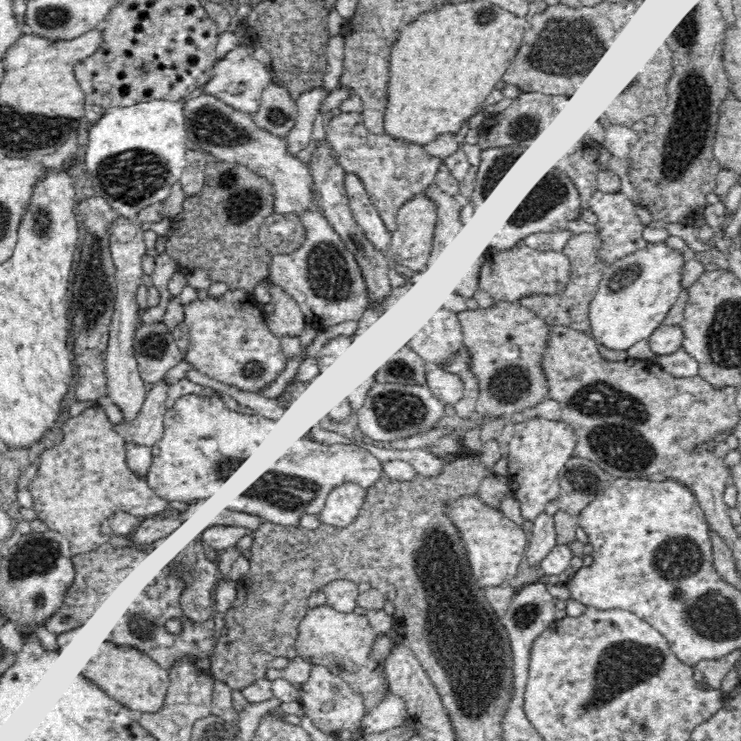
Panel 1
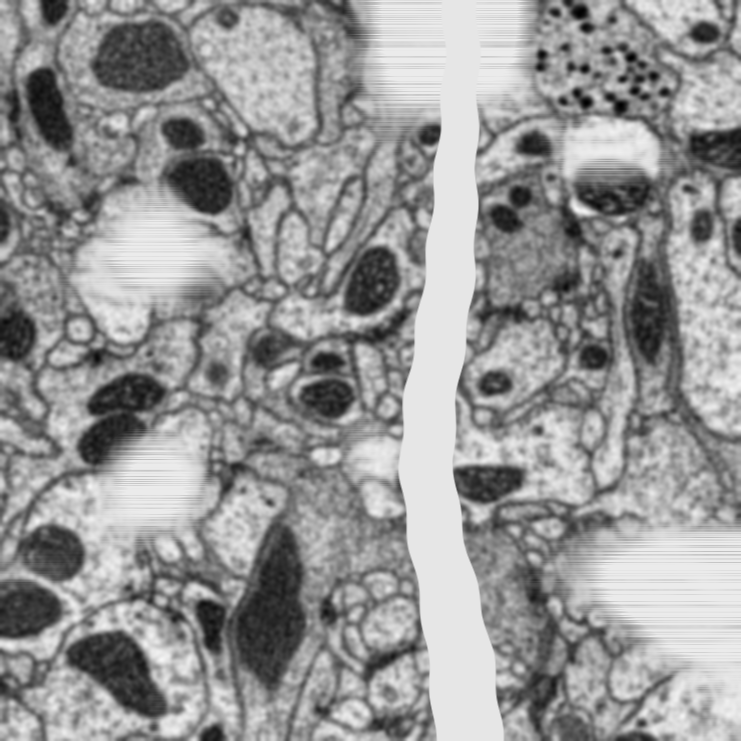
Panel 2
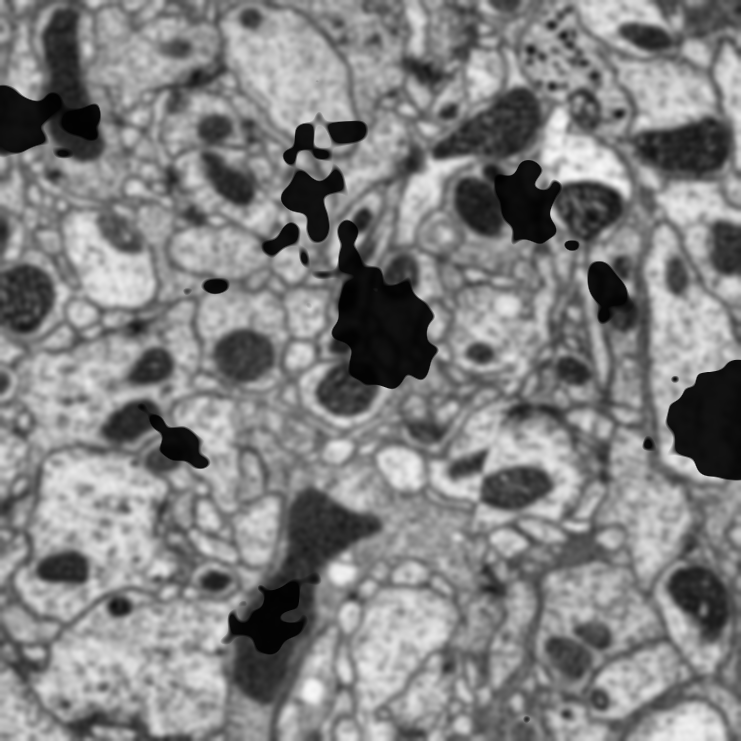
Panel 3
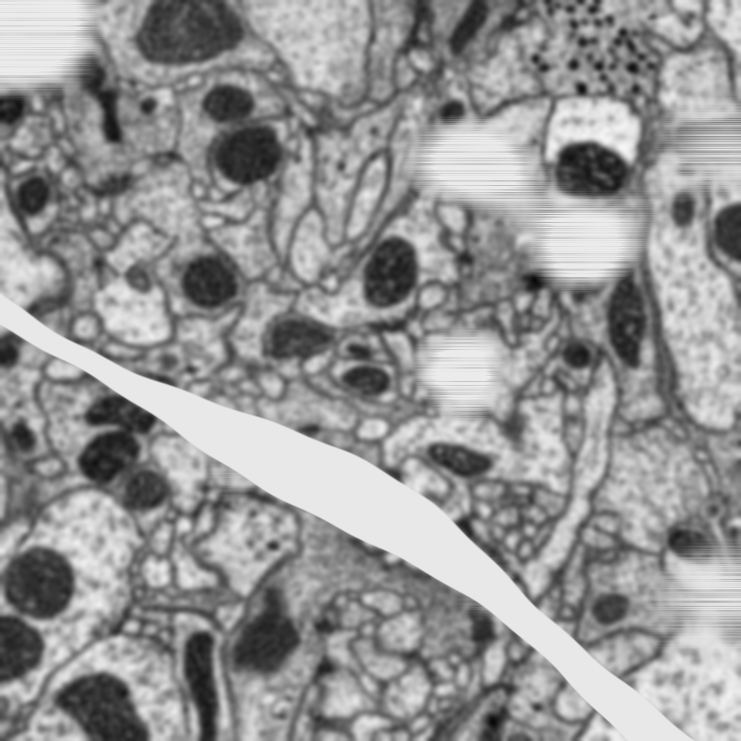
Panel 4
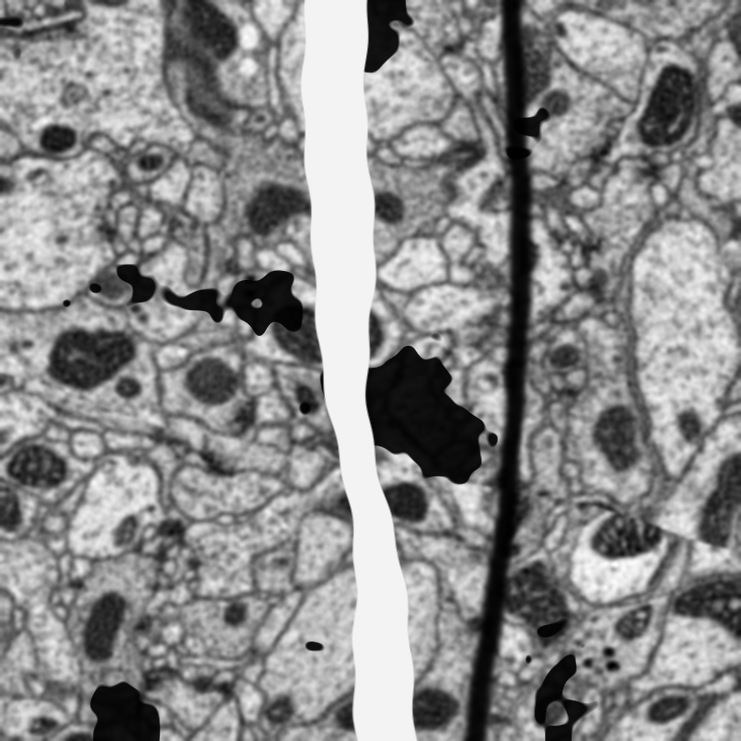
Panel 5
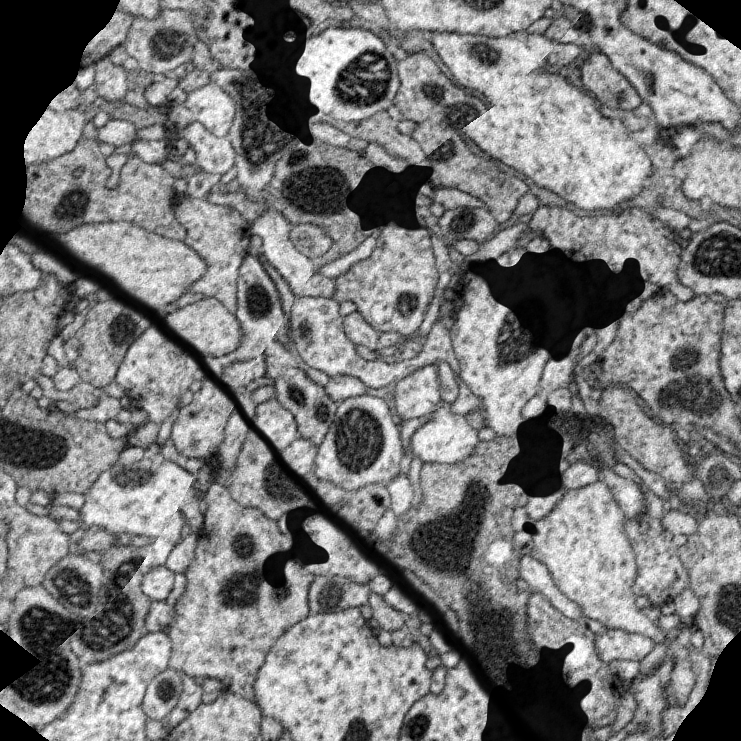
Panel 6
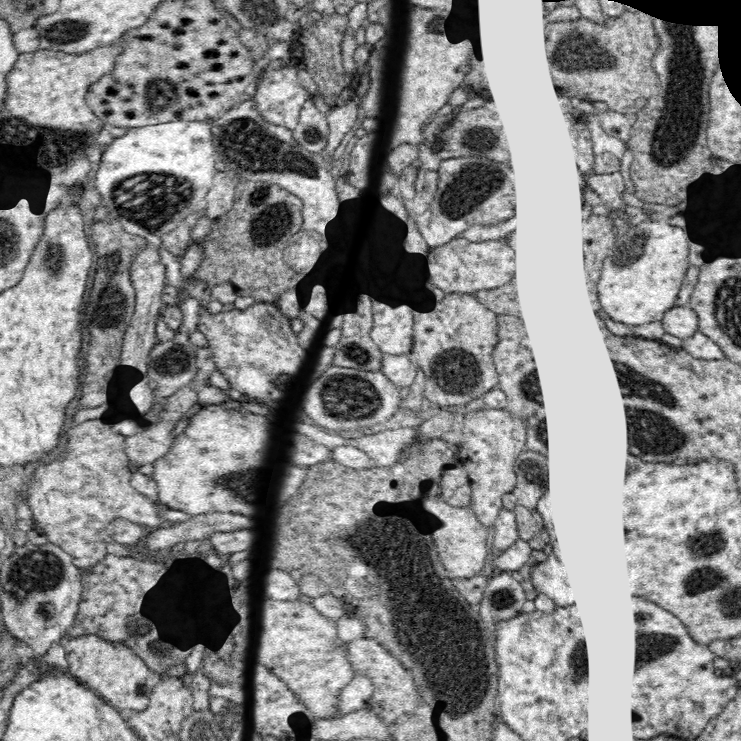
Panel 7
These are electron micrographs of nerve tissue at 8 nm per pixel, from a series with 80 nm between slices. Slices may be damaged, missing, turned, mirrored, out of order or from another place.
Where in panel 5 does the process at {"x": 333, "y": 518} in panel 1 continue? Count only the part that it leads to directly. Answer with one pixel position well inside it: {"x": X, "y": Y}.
{"x": 418, "y": 263}

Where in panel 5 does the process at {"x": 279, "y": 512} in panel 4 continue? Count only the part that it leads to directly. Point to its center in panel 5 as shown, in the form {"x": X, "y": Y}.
{"x": 203, "y": 201}

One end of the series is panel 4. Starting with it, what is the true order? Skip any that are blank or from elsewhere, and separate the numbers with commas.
4, 2, 1, 7, 3, 6, 5

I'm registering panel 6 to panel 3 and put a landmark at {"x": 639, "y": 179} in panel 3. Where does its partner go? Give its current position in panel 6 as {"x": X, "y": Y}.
{"x": 375, "y": 19}

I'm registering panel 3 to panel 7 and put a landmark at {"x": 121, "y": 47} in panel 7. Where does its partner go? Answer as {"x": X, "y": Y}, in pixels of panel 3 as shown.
{"x": 612, "y": 57}

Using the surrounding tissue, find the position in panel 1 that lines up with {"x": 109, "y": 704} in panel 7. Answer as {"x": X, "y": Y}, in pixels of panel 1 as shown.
{"x": 114, "y": 708}

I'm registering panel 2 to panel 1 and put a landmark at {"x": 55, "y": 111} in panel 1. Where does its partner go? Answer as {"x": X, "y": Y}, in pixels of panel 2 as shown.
{"x": 692, "y": 124}

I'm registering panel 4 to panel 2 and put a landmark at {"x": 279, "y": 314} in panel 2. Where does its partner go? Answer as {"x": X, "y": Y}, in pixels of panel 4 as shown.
{"x": 299, "y": 306}

